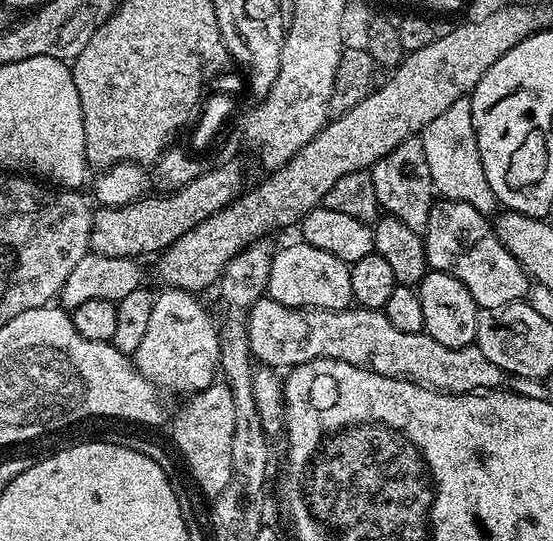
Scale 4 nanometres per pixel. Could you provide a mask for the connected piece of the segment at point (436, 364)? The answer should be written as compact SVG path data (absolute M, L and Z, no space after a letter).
M268 296L261 298L248 310L247 325L252 349L256 351L266 367L292 368L299 364L307 364L311 360L331 358L343 360L352 366L362 366L373 370L376 374L392 378L408 378L410 382L419 382L423 386L432 386L435 390L443 390L451 394L472 394L489 392L503 379L503 372L483 352L479 352L476 344L467 348L443 348L439 340L435 340L424 332L399 332L399 328L391 325L384 310L311 310L304 306L288 306L279 304Z

